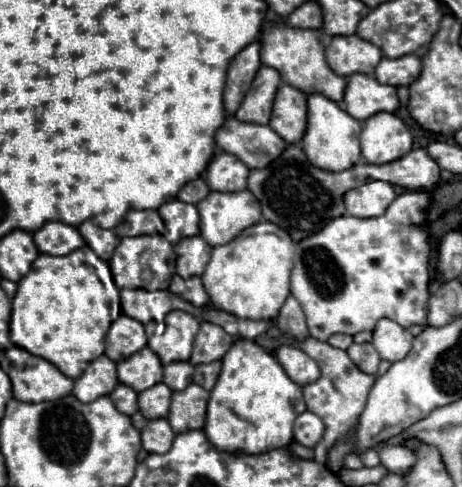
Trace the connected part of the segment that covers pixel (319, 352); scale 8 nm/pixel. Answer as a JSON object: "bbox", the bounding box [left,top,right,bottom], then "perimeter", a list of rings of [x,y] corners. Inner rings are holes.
{"bbox":[299,338,377,464],"perimeter":[[[307,338],[305,342],[299,344],[299,348],[303,348],[321,366],[319,380],[315,384],[303,386],[303,396],[305,396],[305,402],[307,402],[307,410],[317,414],[325,422],[325,436],[315,448],[315,460],[323,464],[331,444],[337,442],[347,432],[351,432],[353,426],[357,424],[359,414],[365,408],[369,390],[375,384],[377,376],[375,374],[363,374],[363,370],[359,370],[355,366],[355,362],[351,362],[351,358],[349,358],[349,354],[345,350],[333,348],[327,342],[319,342],[315,338]]]}

